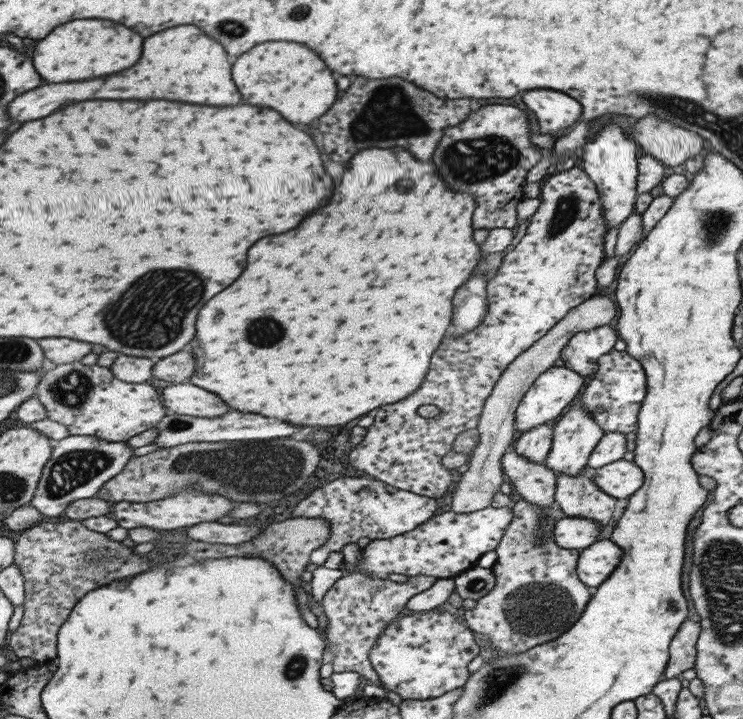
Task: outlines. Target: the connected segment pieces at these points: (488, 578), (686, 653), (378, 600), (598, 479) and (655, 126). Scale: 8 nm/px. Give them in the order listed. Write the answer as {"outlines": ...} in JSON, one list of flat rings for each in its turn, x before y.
{"outlines":[[[478,565,462,571,453,578,458,596,462,599,478,600,495,587,496,580,491,569]],[[686,619,674,635,669,646,669,661,663,670,663,679,676,678,694,668,697,658,696,643,701,631,700,623]],[[353,570,346,572,326,592,324,599,321,600,324,614,328,618,326,661,333,665,334,672,357,672,364,681,382,687,382,680,369,660,372,647,381,632,394,619,406,612,408,600,435,584,433,576,419,574,408,577,408,581,400,584,390,579,374,578,361,570]],[[625,459,595,469,594,482,614,498,630,498,642,485,642,469,634,461]],[[656,115,638,119,633,128,634,141,639,147,664,165,680,166,687,158,707,151,708,143,702,136]]]}

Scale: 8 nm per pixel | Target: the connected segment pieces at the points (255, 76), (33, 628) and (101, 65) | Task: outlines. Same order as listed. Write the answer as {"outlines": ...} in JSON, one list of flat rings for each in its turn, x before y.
{"outlines":[[[266,42,242,54,232,66,232,78,242,98,252,106,268,106,292,124,310,124,336,100,336,80,322,58,302,44]],[[72,519,62,524,39,523,26,529,15,543,13,563,24,577,24,614,6,644,18,658,32,658,35,662,57,659,59,628,82,596,114,580,136,576,152,568,148,560,136,556,134,550,126,548,122,542,112,542,104,531]],[[74,20,54,28,34,48,32,60,48,82,76,82,108,76,134,66,142,54,142,36,110,20]]]}

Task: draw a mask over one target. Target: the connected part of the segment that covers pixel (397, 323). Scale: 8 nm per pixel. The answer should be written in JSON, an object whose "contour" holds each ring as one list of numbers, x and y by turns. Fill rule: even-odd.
{"contour":[[402,147,366,148,350,160,344,176,334,188,330,202,312,212,290,232,276,236,260,238,248,252,248,266,230,288,222,290,218,296,210,300,198,312,196,320,196,336,190,342,192,354,196,356,196,372,192,376,192,384,206,388,208,392,218,394,232,408,242,414,256,414,260,418,270,418,278,422,298,424,298,426,340,426,366,412,380,408,384,404,400,404,398,400,406,400,420,388,432,354,442,344,446,328,452,318,452,298,456,290,468,282,480,262,480,246,472,240,472,212,476,208,474,196,468,192,450,192,450,188,442,182,438,168,430,162,416,160,409,150]]}

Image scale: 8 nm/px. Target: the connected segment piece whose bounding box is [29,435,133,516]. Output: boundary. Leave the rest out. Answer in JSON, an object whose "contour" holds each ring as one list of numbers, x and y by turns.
{"contour":[[68,435,66,438,57,440,53,443,51,457,42,469,36,492,29,503,44,516,62,514,71,502,80,498,94,497,111,478,120,474,126,463,133,457,132,451,133,448,128,446,126,441,108,442,92,435]]}

